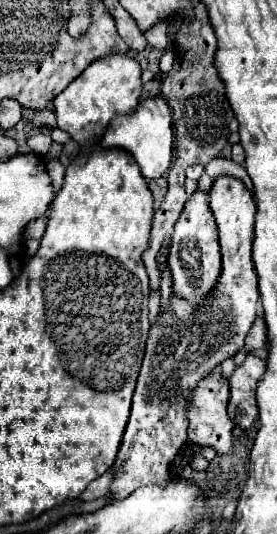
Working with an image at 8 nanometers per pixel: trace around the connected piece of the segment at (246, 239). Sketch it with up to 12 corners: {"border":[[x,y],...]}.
{"border":[[220,176],[222,274],[208,302],[156,314],[114,480],[96,512],[166,486],[190,392],[258,316],[256,204]]}

